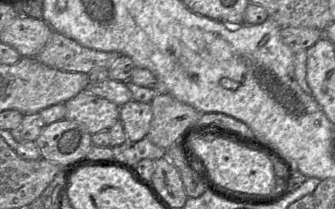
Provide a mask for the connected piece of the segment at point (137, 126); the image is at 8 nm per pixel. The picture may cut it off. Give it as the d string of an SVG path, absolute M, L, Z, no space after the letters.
M130 100L119 109L119 120L127 139L131 142L140 141L147 136L151 119L150 103Z

